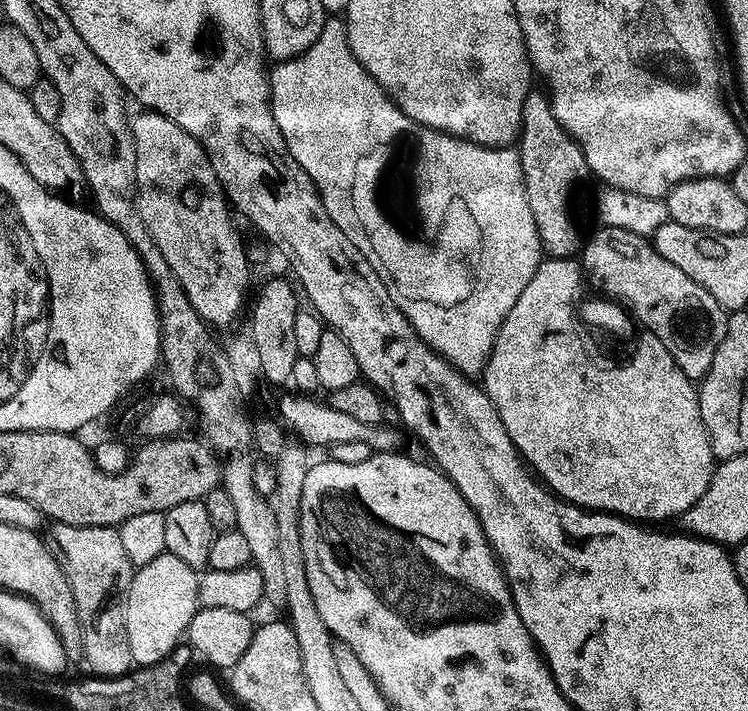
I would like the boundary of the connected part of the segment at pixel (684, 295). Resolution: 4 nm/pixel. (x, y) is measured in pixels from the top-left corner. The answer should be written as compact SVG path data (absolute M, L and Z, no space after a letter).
M599 227L597 231L589 240L587 237L583 245L583 271L600 280L601 286L609 293L604 292L613 301L627 305L631 315L637 321L640 319L644 323L643 327L651 332L654 338L658 338L658 342L662 342L666 350L670 350L674 362L682 370L682 374L686 374L686 378L693 382L703 380L710 370L710 364L714 362L714 350L718 350L718 342L722 342L726 334L729 313L709 292L702 290L702 286L694 282L694 278L682 274L682 270L678 270L674 262L666 262L666 258L662 258L662 254L656 252L649 237L639 236L624 229Z

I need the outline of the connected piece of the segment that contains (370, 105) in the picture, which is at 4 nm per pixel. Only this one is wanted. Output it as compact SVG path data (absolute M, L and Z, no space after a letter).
M325 19L322 34L318 38L318 42L314 42L314 46L310 46L310 50L306 50L301 56L293 57L292 60L281 60L275 67L276 69L273 67L270 72L270 99L272 101L274 122L278 122L278 130L282 130L282 138L286 138L286 146L290 150L290 154L294 154L294 162L298 162L298 166L302 166L302 170L306 170L306 174L314 182L314 186L326 206L326 214L330 214L330 218L334 218L338 230L342 230L342 234L346 234L350 238L350 242L354 242L354 246L358 246L358 250L362 250L362 254L366 254L370 266L374 266L374 270L378 270L378 278L382 278L386 290L390 290L390 298L394 298L394 306L398 306L398 310L402 310L402 314L406 314L410 326L414 326L414 330L420 335L420 340L426 342L431 348L437 349L444 359L451 360L465 376L469 378L479 377L488 364L498 330L502 326L502 322L506 322L506 314L510 314L510 310L514 310L514 302L518 302L518 294L522 294L522 290L526 290L526 282L530 282L530 278L534 278L542 259L539 227L536 225L534 210L530 208L530 202L526 194L519 151L512 146L485 148L482 144L475 144L473 140L462 140L458 136L451 136L449 132L440 132L437 128L427 128L425 124L420 124L414 118L410 118L394 103L391 96L384 91L384 87L354 58L348 41L348 29L343 19Z

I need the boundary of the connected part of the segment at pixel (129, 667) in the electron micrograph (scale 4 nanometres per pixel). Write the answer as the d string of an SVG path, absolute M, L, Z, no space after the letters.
M55 522L47 525L48 536L46 543L50 554L58 562L62 574L66 574L66 582L70 586L70 594L74 594L74 606L80 623L82 646L84 654L83 663L88 663L89 673L100 678L115 678L125 676L133 671L134 665L130 654L130 638L126 638L126 622L124 621L124 601L121 593L112 592L116 588L116 579L131 577L134 566L130 558L126 558L126 550L122 547L122 538L115 527L102 526L70 526Z

